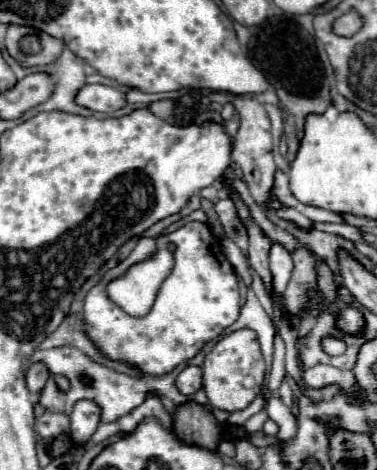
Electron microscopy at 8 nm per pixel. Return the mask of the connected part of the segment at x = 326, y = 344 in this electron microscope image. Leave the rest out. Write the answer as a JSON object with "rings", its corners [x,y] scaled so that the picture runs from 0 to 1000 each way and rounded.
{"rings":[[[859,715],[859,719],[854,719],[854,740],[859,740],[865,753],[902,757],[902,753],[912,753],[918,732],[912,732],[907,719],[891,719],[891,715]]]}

